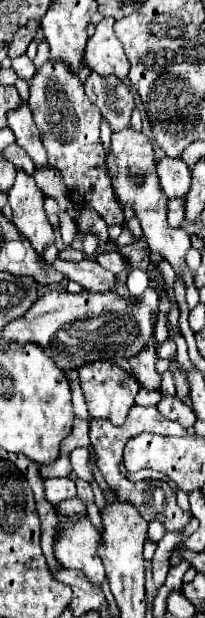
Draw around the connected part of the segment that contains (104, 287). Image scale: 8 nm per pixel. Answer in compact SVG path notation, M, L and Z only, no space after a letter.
M61 259L53 261L53 267L65 275L69 275L71 281L77 281L83 289L95 291L95 293L107 293L115 287L115 275L107 269L103 269L93 259L83 259L79 263L67 263Z

